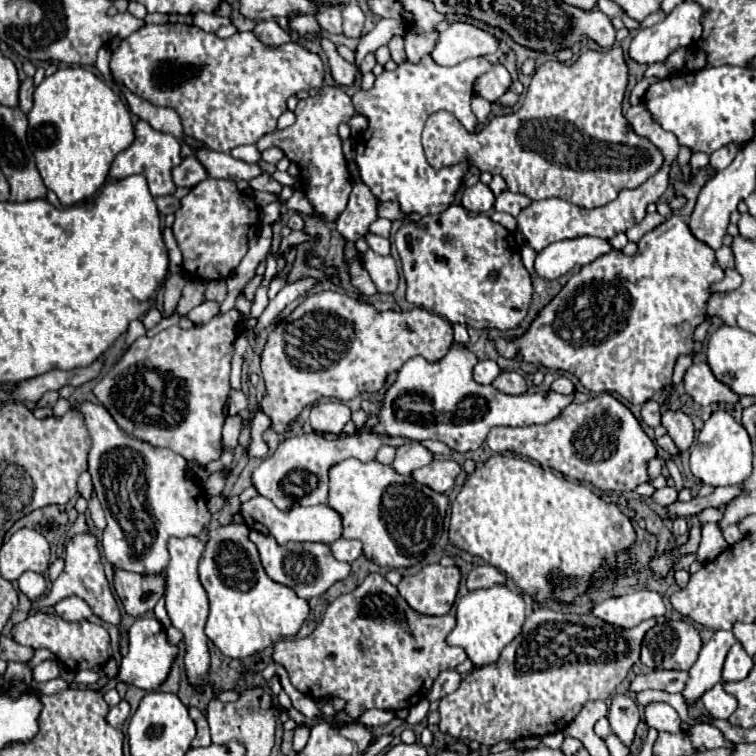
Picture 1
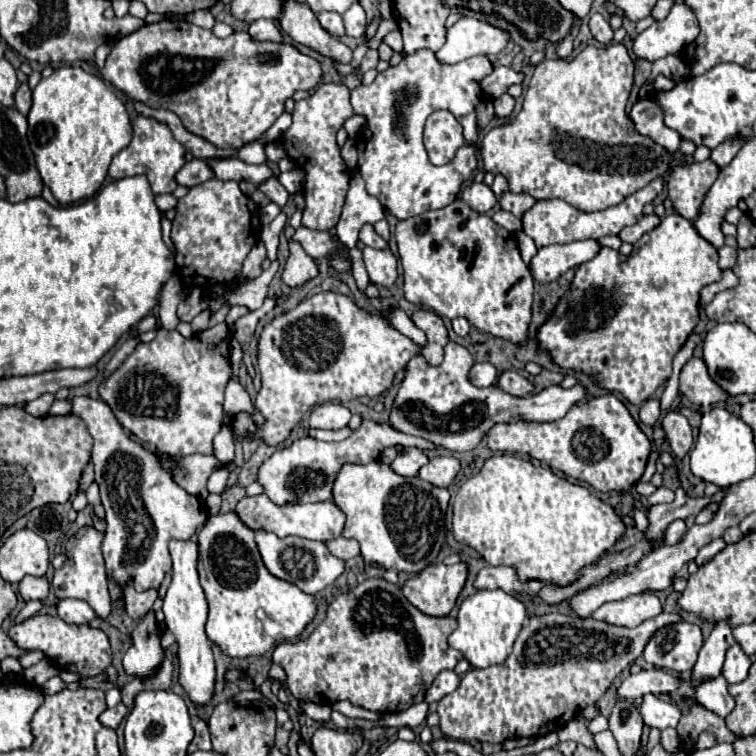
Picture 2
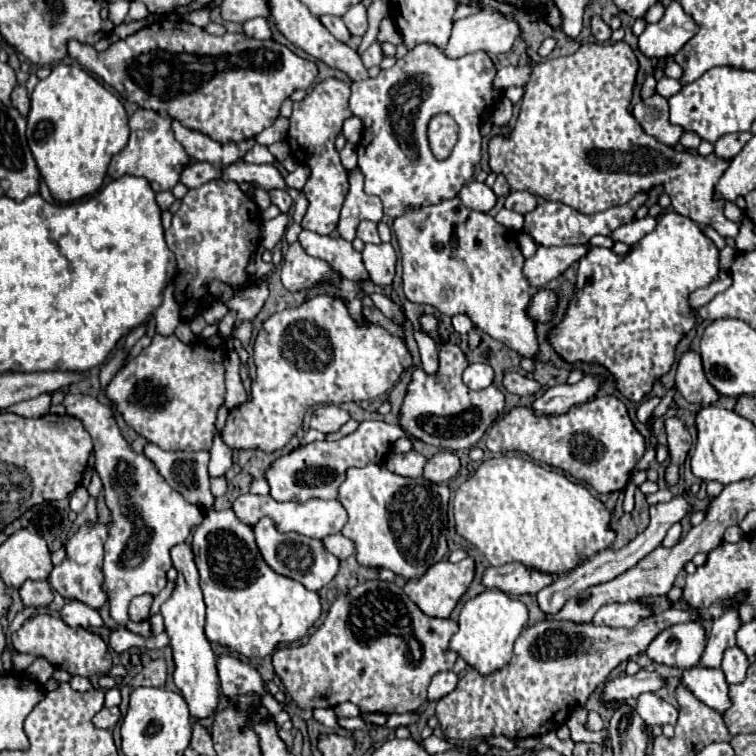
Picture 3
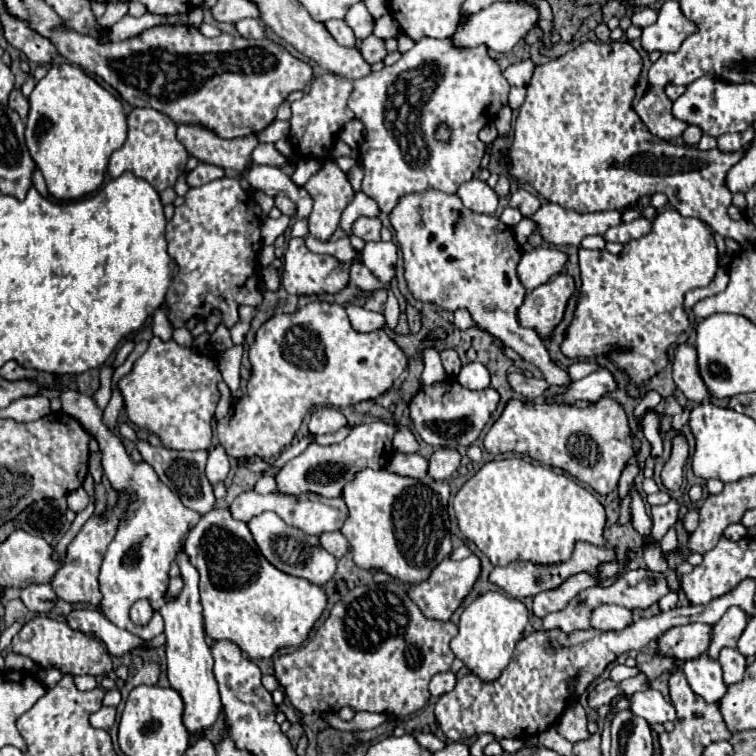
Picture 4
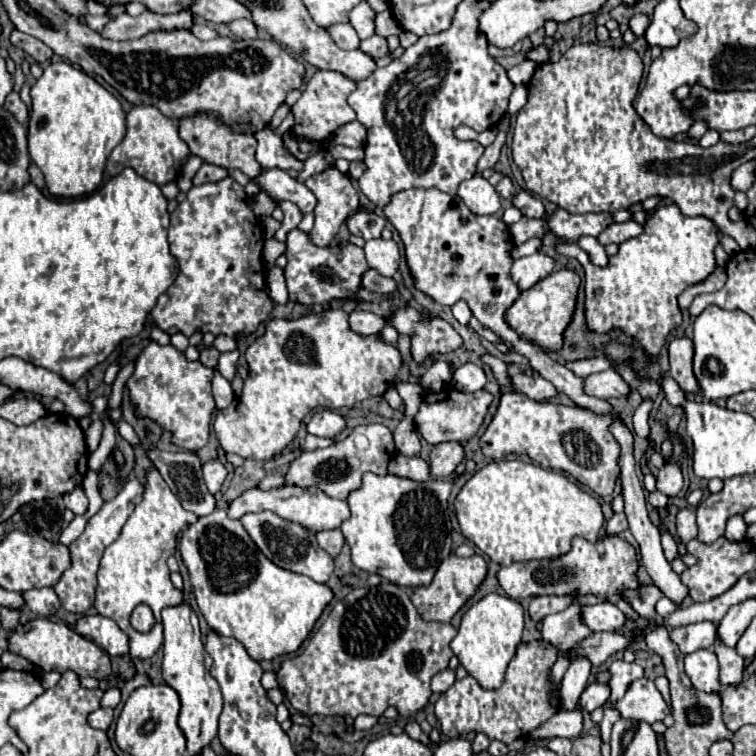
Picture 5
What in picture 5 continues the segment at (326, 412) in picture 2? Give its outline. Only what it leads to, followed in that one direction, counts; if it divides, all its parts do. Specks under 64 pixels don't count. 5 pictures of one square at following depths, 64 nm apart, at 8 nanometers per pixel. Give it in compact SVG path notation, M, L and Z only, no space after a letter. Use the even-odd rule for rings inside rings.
M320 410L312 416L310 424L306 426L308 434L320 436L320 438L336 438L346 428L346 420L332 410Z

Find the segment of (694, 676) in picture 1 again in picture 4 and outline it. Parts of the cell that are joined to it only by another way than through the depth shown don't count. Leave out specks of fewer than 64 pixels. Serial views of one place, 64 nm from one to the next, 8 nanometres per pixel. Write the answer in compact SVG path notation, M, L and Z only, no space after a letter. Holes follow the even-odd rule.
M730 608L720 618L720 622L716 622L712 628L712 644L708 648L708 656L718 658L722 648L726 648L726 646L736 648L736 642L742 636L750 618L752 616L748 616L742 608Z

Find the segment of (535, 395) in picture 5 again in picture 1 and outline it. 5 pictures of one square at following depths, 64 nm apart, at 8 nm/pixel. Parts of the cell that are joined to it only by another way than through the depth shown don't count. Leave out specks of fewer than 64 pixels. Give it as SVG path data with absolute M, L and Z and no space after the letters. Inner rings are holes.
M500 372L492 386L504 394L524 394L528 390L526 380L518 372Z

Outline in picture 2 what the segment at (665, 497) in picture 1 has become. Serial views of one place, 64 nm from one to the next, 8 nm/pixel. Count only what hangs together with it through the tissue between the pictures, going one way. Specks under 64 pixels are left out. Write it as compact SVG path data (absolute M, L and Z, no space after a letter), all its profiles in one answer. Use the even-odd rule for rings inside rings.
M658 488L652 496L648 496L648 504L662 504L662 502L672 502L674 500L674 492L670 488Z

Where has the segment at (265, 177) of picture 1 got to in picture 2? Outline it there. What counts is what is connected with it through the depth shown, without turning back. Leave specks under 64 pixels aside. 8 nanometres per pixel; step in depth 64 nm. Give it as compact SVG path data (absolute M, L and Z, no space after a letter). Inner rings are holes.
M270 178L268 182L264 182L264 184L260 184L258 186L274 204L278 204L280 208L284 208L286 206L286 202L288 202L288 198L290 198L290 194L286 192L286 188L278 182L278 178Z

